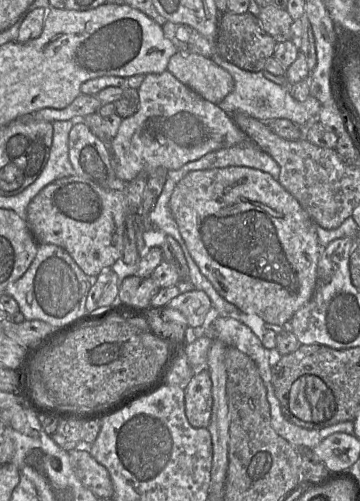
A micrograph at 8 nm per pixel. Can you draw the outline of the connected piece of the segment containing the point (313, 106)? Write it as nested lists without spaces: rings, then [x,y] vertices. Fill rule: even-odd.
[[[217,53],[212,57],[212,60],[225,69],[234,80],[233,90],[219,104],[216,104],[227,114],[242,112],[262,122],[285,118],[301,128],[318,122],[321,104],[315,97],[310,95],[306,101],[298,102],[289,92],[290,84],[279,86],[267,80],[262,72],[245,71],[229,63]]]

